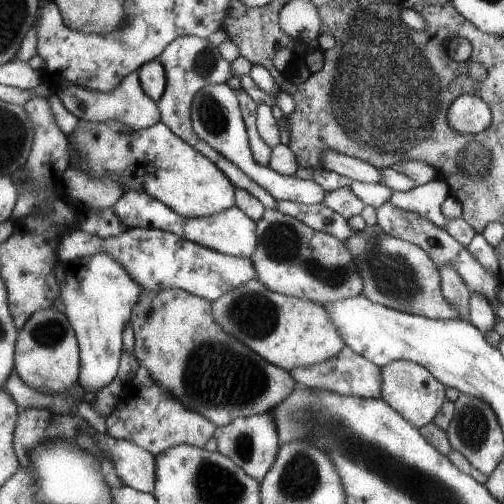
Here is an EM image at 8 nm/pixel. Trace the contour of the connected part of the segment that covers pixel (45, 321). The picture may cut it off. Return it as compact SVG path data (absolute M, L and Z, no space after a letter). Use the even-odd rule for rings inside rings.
M54 306L34 313L20 331L15 361L15 370L26 384L51 395L70 391L81 379L81 344L66 312Z

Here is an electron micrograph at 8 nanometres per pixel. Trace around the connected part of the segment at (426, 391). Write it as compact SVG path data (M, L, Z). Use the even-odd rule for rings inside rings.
M396 359L380 368L383 377L381 398L406 420L411 421L417 429L431 423L439 414L440 407L447 402L445 395L447 386L423 365L406 359Z

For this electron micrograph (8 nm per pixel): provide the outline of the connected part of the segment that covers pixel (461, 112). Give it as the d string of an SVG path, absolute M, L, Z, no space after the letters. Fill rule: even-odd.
M459 95L446 114L448 125L460 134L481 134L492 122L489 105L479 96Z

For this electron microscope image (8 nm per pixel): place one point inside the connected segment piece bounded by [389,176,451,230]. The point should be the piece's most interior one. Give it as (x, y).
(426, 200)

